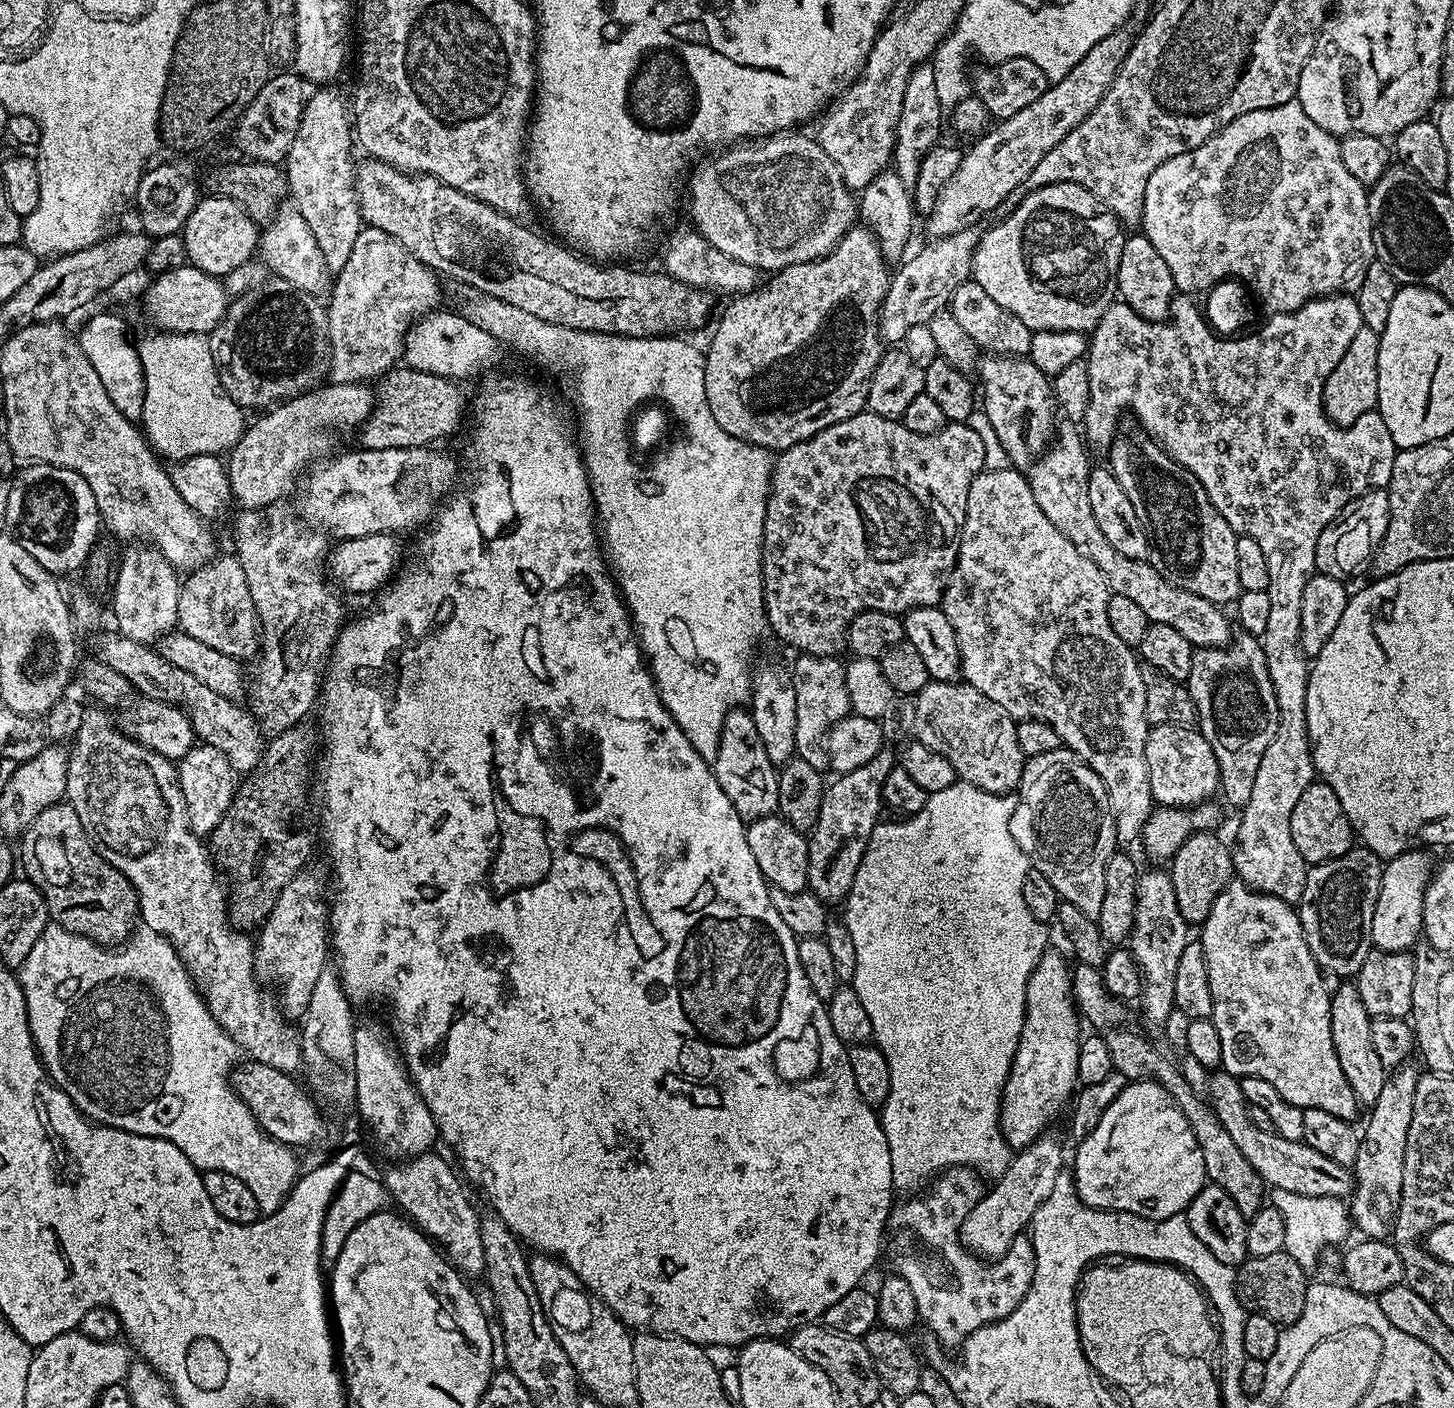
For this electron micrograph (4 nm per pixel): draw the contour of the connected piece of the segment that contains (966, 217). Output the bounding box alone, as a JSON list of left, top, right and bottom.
[927,26,1134,236]

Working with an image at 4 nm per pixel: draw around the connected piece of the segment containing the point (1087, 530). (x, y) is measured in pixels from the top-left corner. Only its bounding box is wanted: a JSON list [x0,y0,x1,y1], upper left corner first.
[1027,422,1229,648]

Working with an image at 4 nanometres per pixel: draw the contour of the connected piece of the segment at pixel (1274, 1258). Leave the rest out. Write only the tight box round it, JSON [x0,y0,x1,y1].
[1236,1251,1309,1326]

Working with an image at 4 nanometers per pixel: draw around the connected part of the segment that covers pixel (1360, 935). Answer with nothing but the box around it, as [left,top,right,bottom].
[1298,846,1383,978]

